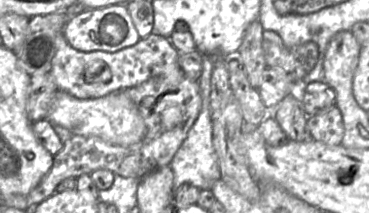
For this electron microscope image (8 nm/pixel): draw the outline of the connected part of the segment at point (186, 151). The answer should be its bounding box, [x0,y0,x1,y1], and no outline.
[169,107,221,194]

